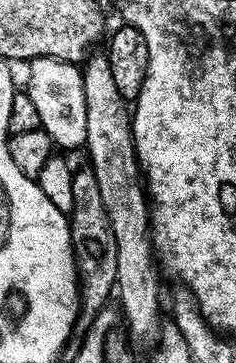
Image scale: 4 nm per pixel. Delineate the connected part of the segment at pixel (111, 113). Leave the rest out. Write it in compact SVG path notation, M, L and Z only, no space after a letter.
M92 53L82 63L83 87L85 88L85 108L87 109L87 140L85 151L91 157L89 169L97 176L97 185L101 192L101 201L105 203L105 212L109 216L109 228L113 228L113 240L117 240L117 302L123 309L123 318L127 321L127 330L131 333L130 341L139 346L151 347L158 343L161 333L159 322L159 278L157 259L149 237L149 198L141 183L141 167L135 157L135 139L131 136L131 114L125 107L125 99L117 92L117 83L113 80L113 72L109 68L106 53Z

